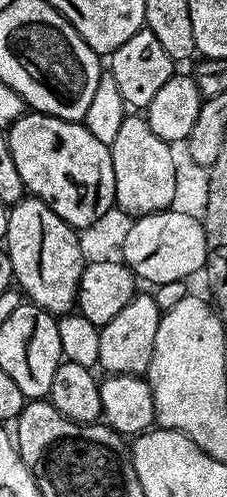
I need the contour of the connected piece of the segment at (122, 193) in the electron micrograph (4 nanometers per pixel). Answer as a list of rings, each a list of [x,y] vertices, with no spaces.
[[[128,114],[120,124],[119,133],[110,144],[113,173],[116,177],[115,205],[131,216],[167,211],[176,194],[176,171],[170,144],[157,138],[145,117]]]

